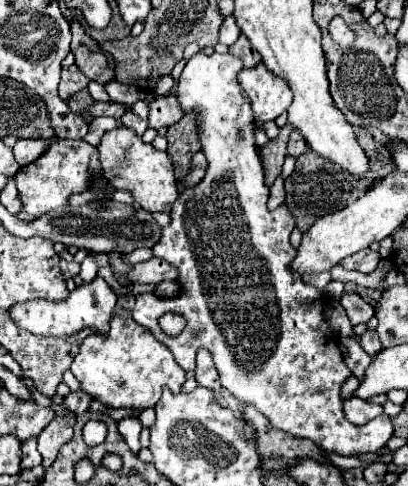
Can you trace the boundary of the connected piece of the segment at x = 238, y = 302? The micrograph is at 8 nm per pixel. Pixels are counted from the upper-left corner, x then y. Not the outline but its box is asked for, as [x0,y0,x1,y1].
[132,52,392,456]

